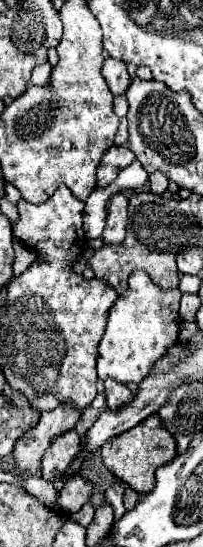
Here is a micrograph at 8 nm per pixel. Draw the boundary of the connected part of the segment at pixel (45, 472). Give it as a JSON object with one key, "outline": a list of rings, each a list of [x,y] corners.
{"outline":[[[70,430],[62,434],[62,438],[56,438],[52,448],[46,450],[44,460],[42,460],[42,478],[52,482],[56,490],[62,488],[66,480],[66,472],[70,470],[70,464],[80,452],[80,438],[76,430]]]}

